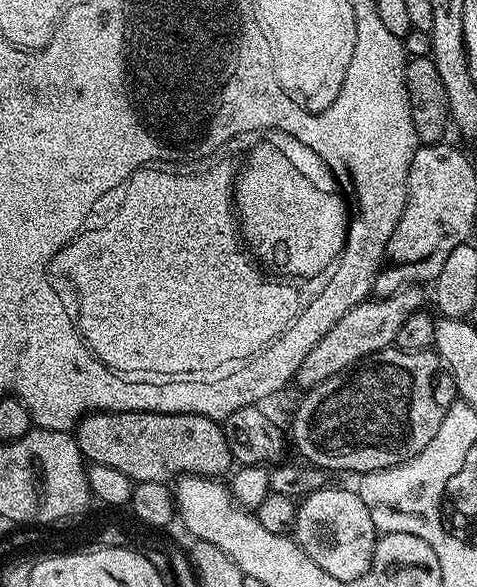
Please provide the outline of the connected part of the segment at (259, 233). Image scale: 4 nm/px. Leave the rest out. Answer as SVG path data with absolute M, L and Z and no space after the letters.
M261 144L253 149L247 156L247 165L238 169L239 175L239 206L243 214L243 225L246 228L248 239L255 246L255 250L262 256L262 261L267 264L268 269L278 270L286 273L291 278L297 276L315 276L318 272L326 273L328 269L338 260L343 253L343 247L347 241L347 226L349 223L349 204L342 200L335 192L326 192L323 188L318 188L309 177L305 176L299 169L295 168L290 158L279 148L274 148L271 144Z

